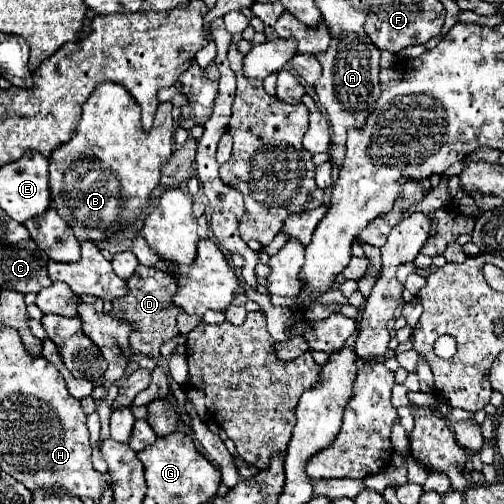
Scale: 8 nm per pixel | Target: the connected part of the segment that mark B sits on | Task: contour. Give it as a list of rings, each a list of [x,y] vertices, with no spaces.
[[[103,83],[87,99],[75,139],[49,157],[49,191],[55,211],[73,229],[79,243],[109,239],[149,207],[151,193],[159,185],[161,165],[173,155],[172,109],[171,103],[160,103],[153,129],[143,131],[139,105],[121,85]]]

